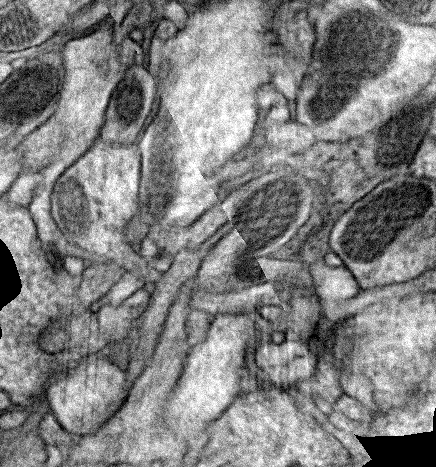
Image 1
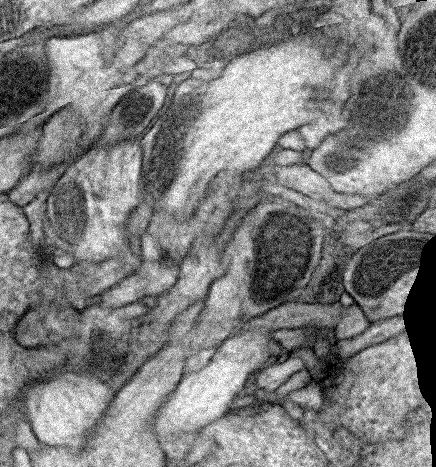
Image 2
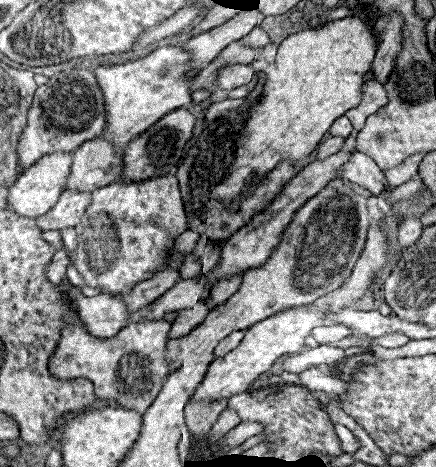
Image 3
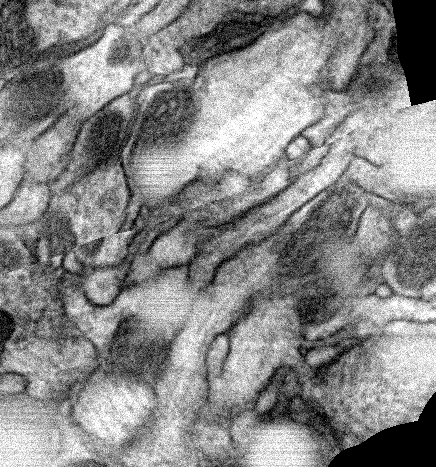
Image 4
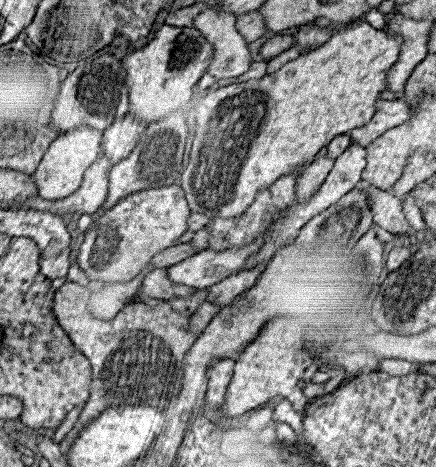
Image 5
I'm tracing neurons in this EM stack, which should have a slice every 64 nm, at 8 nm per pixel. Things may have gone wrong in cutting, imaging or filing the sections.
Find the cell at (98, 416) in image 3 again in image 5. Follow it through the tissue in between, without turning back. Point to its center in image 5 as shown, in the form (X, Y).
(112, 441)

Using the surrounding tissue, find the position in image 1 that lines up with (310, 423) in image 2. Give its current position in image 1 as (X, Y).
(326, 416)

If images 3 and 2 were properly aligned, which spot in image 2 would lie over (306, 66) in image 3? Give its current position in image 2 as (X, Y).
(256, 80)

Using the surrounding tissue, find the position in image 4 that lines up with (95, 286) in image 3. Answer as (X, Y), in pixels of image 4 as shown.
(90, 261)

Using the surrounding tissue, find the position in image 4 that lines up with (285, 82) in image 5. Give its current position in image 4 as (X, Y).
(219, 81)

